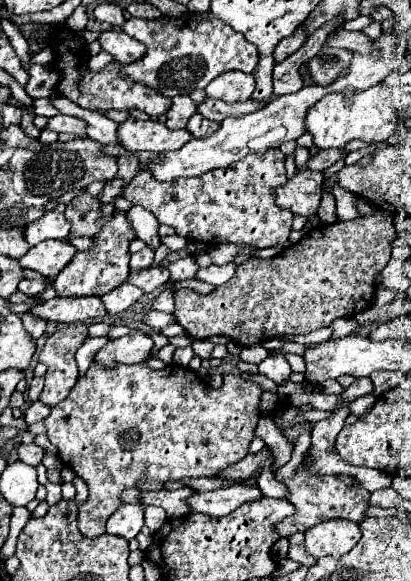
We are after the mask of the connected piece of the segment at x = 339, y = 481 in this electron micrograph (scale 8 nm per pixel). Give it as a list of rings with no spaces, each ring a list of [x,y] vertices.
[[[310,449],[304,455],[304,461],[298,465],[296,475],[292,479],[282,479],[282,483],[288,487],[288,495],[286,499],[294,505],[296,513],[292,517],[286,517],[284,521],[280,521],[280,525],[276,525],[278,535],[280,537],[290,537],[292,533],[298,531],[306,531],[308,527],[314,527],[322,521],[328,519],[348,519],[354,523],[360,523],[364,519],[364,511],[370,507],[368,499],[370,493],[358,485],[358,481],[354,477],[346,477],[346,475],[314,475],[310,471],[306,471],[306,457],[308,457]]]

